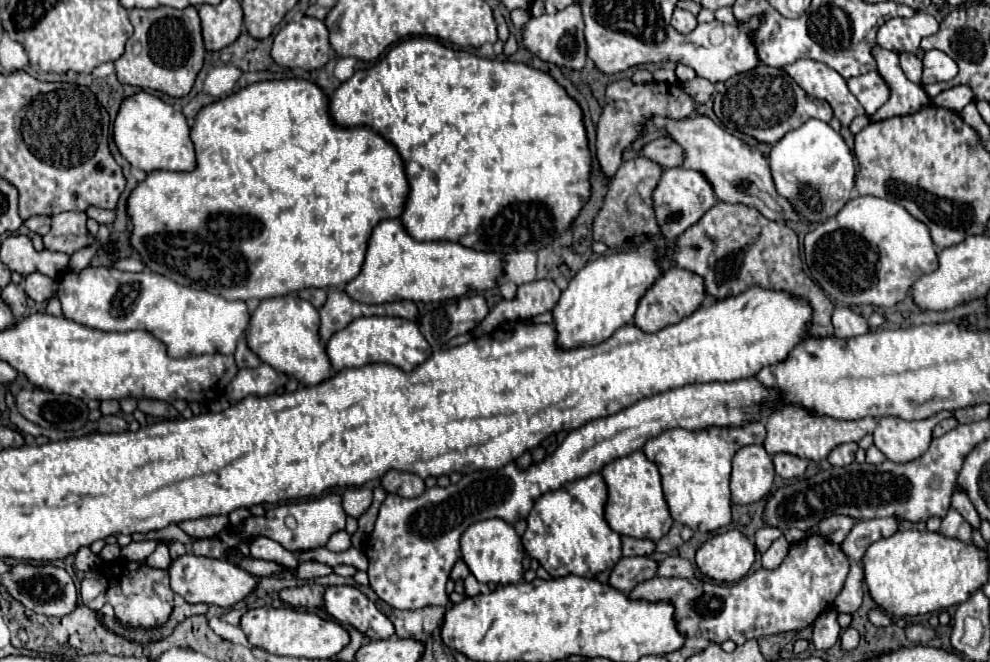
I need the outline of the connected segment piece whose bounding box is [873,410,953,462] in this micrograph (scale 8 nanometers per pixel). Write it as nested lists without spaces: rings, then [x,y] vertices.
[[[944,410],[919,422],[907,422],[893,416],[881,418],[873,432],[875,446],[891,462],[911,462],[929,448],[933,426],[950,417],[953,417],[953,412]]]

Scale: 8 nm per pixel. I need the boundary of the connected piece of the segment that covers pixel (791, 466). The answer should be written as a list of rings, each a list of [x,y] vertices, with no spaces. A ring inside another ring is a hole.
[[[777,454],[777,456],[773,456],[773,464],[775,464],[775,472],[781,478],[797,478],[797,476],[805,474],[809,460],[803,460],[793,454]]]

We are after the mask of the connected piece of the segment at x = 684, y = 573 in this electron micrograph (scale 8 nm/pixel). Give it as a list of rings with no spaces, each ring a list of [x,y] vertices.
[[[669,556],[661,562],[657,576],[667,576],[667,578],[693,578],[695,576],[695,566],[679,556]]]

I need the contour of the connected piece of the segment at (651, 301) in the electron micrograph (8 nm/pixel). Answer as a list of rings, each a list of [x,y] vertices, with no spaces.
[[[669,266],[667,272],[647,290],[647,294],[641,298],[637,312],[635,312],[635,324],[645,332],[657,332],[665,326],[681,322],[681,318],[687,318],[693,314],[705,300],[705,282],[699,274],[693,274],[691,270],[683,270],[679,266]]]

